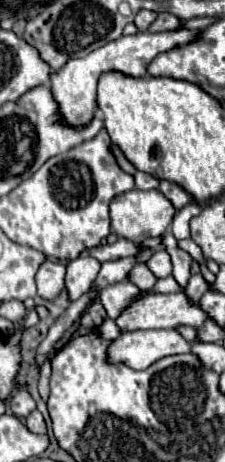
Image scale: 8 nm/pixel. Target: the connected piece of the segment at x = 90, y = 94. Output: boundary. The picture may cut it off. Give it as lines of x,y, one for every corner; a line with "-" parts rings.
181,27
175,31
165,31
165,33
145,31
145,33
115,39
113,43
107,43
105,47
99,47
97,51
89,53
85,59
71,59
61,71
53,73
53,79
51,79
51,89
53,89
53,95
59,103
59,107
61,107
61,117
65,119
65,123
69,123
73,127
81,127
81,125
89,123
95,115
95,89
97,89
97,79
101,73
115,69
115,71
121,71
125,75
145,77
147,65
159,53
193,43
199,35
201,35
199,29
187,29
187,27

